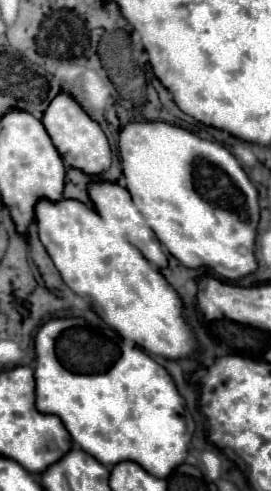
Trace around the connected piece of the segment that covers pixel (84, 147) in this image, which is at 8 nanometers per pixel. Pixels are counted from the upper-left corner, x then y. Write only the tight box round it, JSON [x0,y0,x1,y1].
[42,93,110,177]

